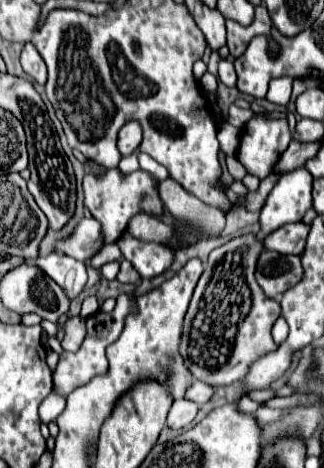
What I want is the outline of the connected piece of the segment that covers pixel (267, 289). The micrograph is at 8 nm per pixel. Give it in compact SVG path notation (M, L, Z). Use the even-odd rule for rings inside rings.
M265 250L257 264L257 282L269 298L279 298L285 290L301 282L301 256L285 256Z

